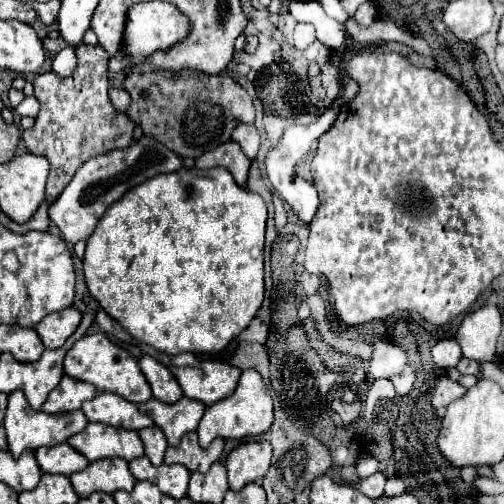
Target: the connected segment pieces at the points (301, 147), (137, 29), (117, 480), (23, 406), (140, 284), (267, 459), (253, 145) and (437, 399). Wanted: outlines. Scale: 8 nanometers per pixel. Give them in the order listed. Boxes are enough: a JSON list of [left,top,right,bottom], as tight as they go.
[[265,127,319,223],[123,1,189,59],[69,457,135,497],[3,391,87,457],[85,167,267,357],[225,441,271,491],[233,123,259,159],[431,377,465,409]]

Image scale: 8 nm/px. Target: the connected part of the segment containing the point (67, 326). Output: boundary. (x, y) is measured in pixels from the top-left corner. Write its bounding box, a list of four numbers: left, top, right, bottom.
[35,307,81,349]

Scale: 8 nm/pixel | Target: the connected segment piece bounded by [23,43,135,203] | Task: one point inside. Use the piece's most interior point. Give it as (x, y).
(77, 121)

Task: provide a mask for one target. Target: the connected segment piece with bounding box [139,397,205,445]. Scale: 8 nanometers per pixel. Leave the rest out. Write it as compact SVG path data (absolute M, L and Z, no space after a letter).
M181 397L177 403L163 403L149 399L147 403L139 405L139 411L155 421L157 427L163 429L169 445L179 445L181 437L193 429L197 429L205 405L201 401L191 401L187 397Z

